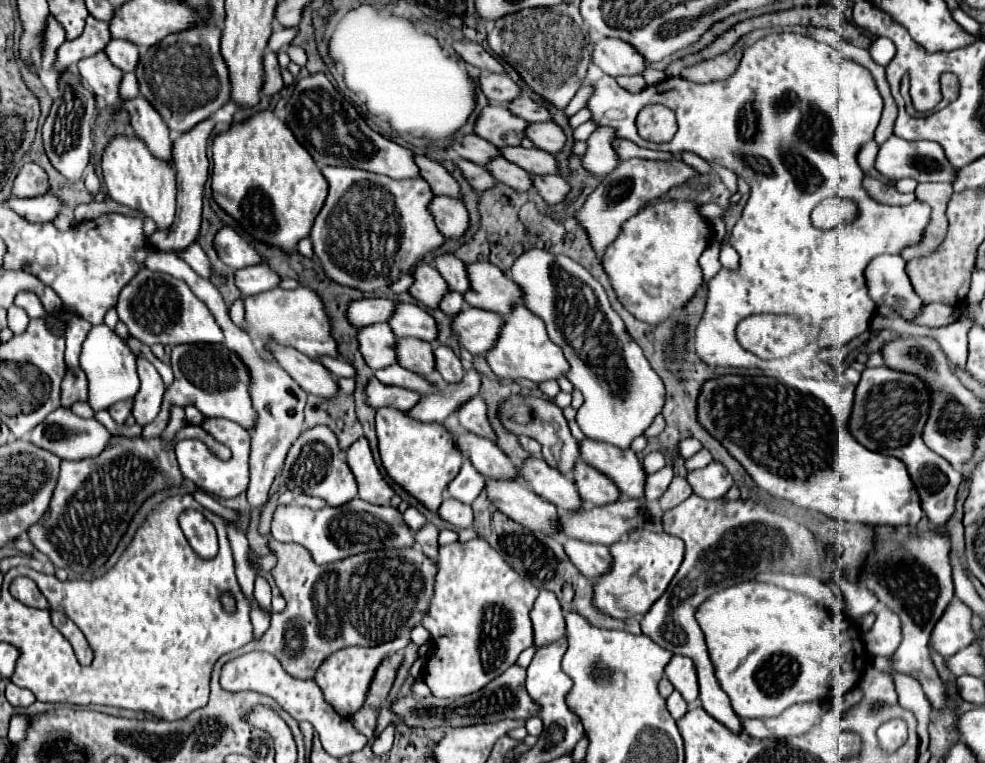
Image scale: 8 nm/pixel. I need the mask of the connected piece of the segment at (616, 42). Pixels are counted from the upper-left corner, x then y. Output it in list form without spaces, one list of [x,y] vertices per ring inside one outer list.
[[[601,39],[593,51],[593,63],[611,77],[639,75],[645,71],[643,67],[647,67],[645,57],[621,39]]]

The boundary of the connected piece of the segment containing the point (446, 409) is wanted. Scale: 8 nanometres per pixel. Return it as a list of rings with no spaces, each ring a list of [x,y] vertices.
[[[469,367],[459,383],[449,384],[435,371],[431,377],[427,378],[434,381],[438,385],[437,388],[429,393],[427,397],[423,397],[417,403],[417,407],[409,411],[409,415],[413,419],[421,419],[421,421],[439,421],[439,423],[443,423],[463,403],[467,403],[469,399],[473,399],[479,393],[481,377],[483,377],[481,371],[477,371],[475,367]]]

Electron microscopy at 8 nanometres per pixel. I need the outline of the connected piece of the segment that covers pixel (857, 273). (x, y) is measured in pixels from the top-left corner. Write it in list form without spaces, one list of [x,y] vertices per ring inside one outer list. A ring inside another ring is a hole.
[[[775,33],[759,39],[743,53],[743,59],[731,79],[697,85],[685,81],[683,77],[667,77],[661,83],[651,85],[651,103],[661,103],[675,113],[679,125],[675,137],[667,143],[645,141],[637,133],[637,113],[627,113],[619,125],[601,125],[589,137],[589,147],[583,155],[585,169],[589,169],[595,177],[605,177],[611,173],[621,163],[613,147],[613,141],[619,135],[647,149],[667,153],[693,151],[707,161],[729,167],[751,187],[751,215],[741,215],[729,235],[729,243],[739,253],[739,267],[735,271],[721,269],[707,283],[707,305],[703,319],[695,329],[695,353],[699,355],[701,363],[709,367],[765,369],[765,361],[743,349],[735,337],[737,323],[755,313],[791,313],[807,323],[813,323],[819,329],[819,341],[815,341],[819,349],[843,347],[851,339],[865,333],[877,307],[867,293],[863,275],[865,267],[881,253],[901,253],[905,247],[917,245],[923,239],[931,215],[931,207],[925,201],[917,199],[911,205],[891,207],[877,203],[863,189],[863,171],[857,163],[857,153],[873,139],[883,107],[871,73],[857,63],[843,61],[841,53],[827,43],[819,43],[797,33]],[[829,197],[851,199],[857,205],[857,217],[851,223],[839,223],[833,229],[813,227],[811,211],[819,205],[819,201]]]

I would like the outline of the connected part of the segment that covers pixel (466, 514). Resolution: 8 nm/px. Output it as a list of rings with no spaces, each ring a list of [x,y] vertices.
[[[445,499],[437,513],[439,513],[439,517],[443,521],[451,523],[457,529],[473,525],[473,509],[471,509],[471,505],[459,503],[457,499]]]

